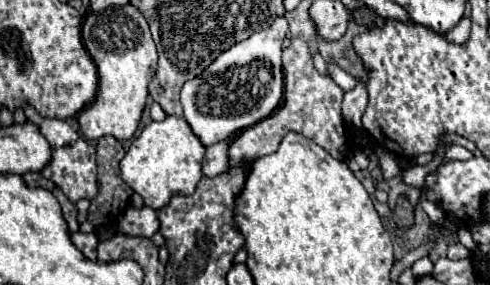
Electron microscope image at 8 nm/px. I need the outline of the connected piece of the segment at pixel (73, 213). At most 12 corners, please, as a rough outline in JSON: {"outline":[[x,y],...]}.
{"outline":[[59,187],[51,193],[57,197],[63,219],[71,235],[79,231],[77,209]]}

